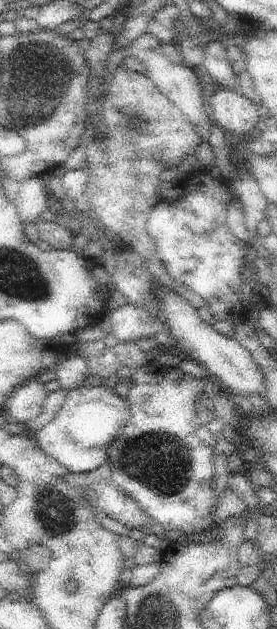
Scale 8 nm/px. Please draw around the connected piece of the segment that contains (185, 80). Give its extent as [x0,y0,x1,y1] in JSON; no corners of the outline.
[123,32,214,142]

